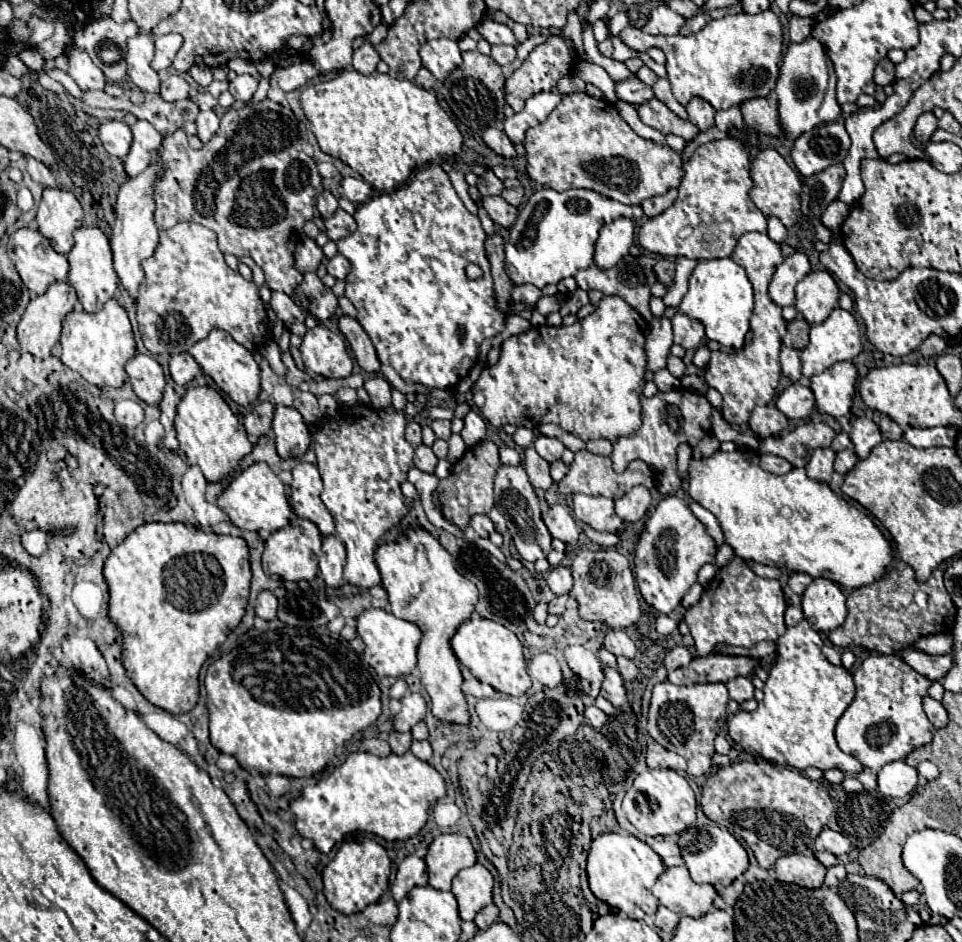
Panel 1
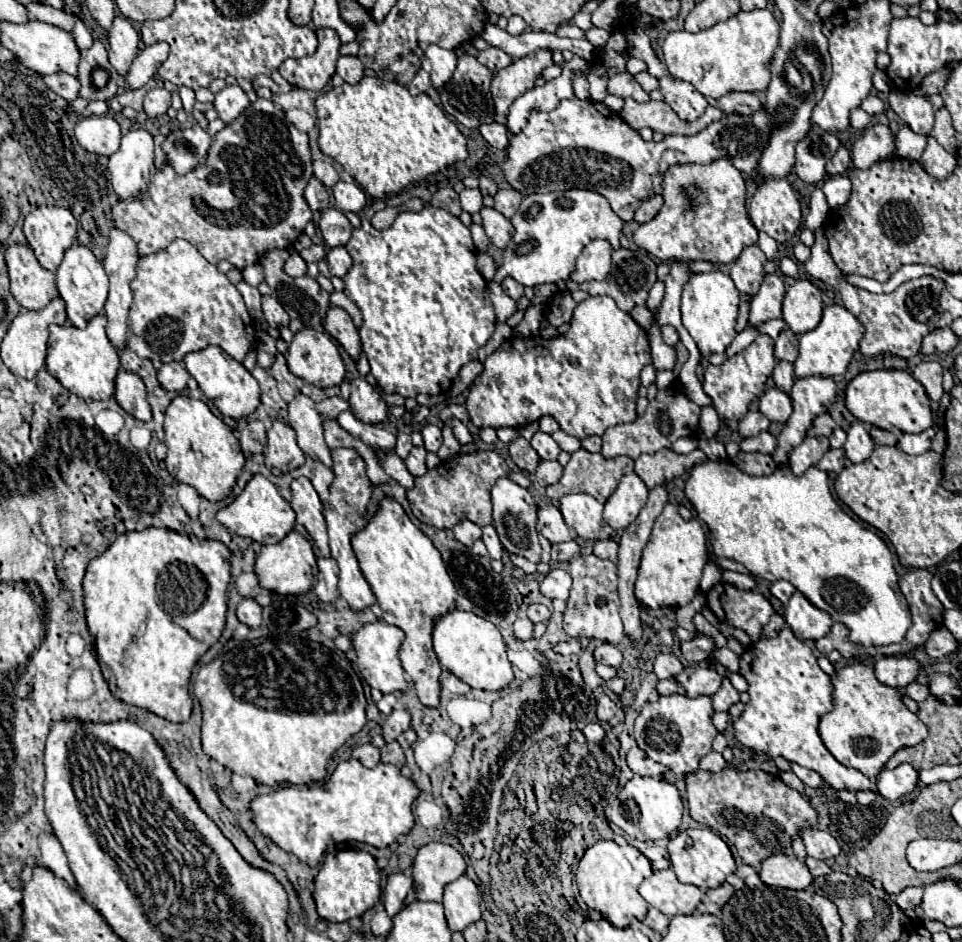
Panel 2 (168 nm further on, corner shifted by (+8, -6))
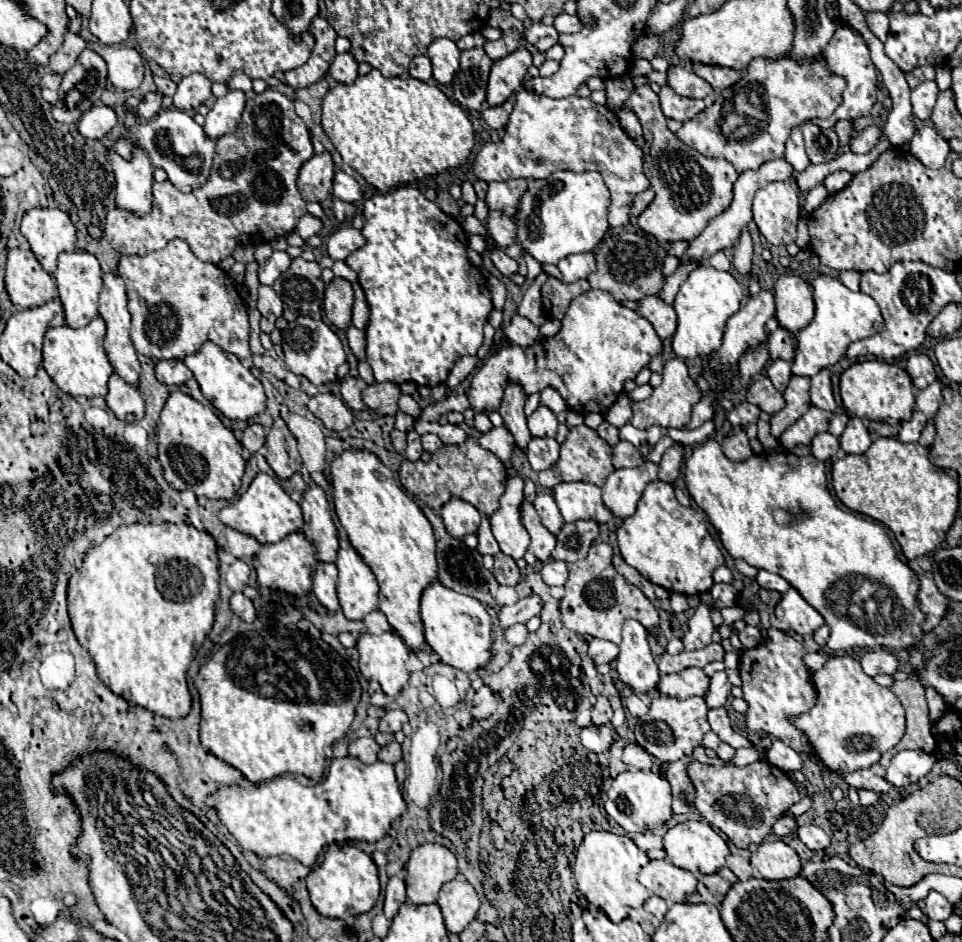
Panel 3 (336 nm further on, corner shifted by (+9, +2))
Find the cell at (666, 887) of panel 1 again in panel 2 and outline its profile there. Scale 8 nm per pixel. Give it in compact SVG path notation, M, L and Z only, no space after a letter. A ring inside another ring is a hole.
M673 869L653 871L653 875L641 883L639 893L651 907L659 909L667 917L693 915L703 897L699 887L681 883Z

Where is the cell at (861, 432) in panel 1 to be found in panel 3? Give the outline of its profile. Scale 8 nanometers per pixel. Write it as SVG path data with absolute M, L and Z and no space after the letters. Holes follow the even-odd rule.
M852 417L850 423L846 425L844 433L840 435L840 447L846 453L854 453L854 455L862 455L868 447L870 447L870 435L868 429L864 427L864 423L858 417Z

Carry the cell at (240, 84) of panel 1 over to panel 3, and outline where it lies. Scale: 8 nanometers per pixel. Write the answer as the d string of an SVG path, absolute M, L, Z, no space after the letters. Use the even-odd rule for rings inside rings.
M232 89L228 95L220 97L210 109L210 113L206 115L206 123L204 123L206 137L216 141L222 135L236 131L240 125L244 103L246 103L246 97L240 89Z

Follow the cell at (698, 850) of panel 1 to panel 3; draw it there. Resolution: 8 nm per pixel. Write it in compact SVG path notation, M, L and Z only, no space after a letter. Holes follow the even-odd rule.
M696 819L678 823L672 829L668 829L668 833L664 835L664 851L676 867L686 869L694 875L696 873L702 873L702 875L716 873L720 867L726 865L726 855L730 853L728 843L706 821L696 821Z

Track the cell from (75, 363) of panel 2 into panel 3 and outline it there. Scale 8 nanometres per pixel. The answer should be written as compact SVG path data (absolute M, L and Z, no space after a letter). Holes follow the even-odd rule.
M94 317L82 329L70 329L68 325L48 329L44 335L44 369L54 381L54 385L72 397L104 397L108 393L108 377L112 375L112 365L104 353L102 341L106 335L106 323L102 317Z

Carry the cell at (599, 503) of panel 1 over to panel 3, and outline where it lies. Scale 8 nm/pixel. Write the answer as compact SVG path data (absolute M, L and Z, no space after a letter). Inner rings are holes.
M584 481L558 483L554 487L554 499L566 523L578 519L592 519L602 525L612 519L612 511L602 503L600 487L592 483Z

